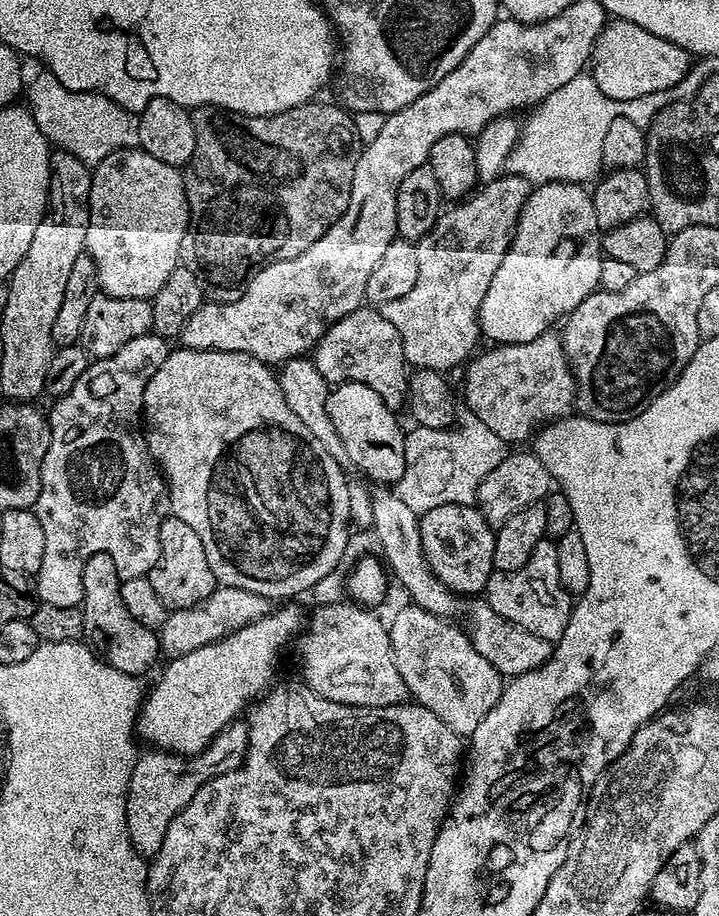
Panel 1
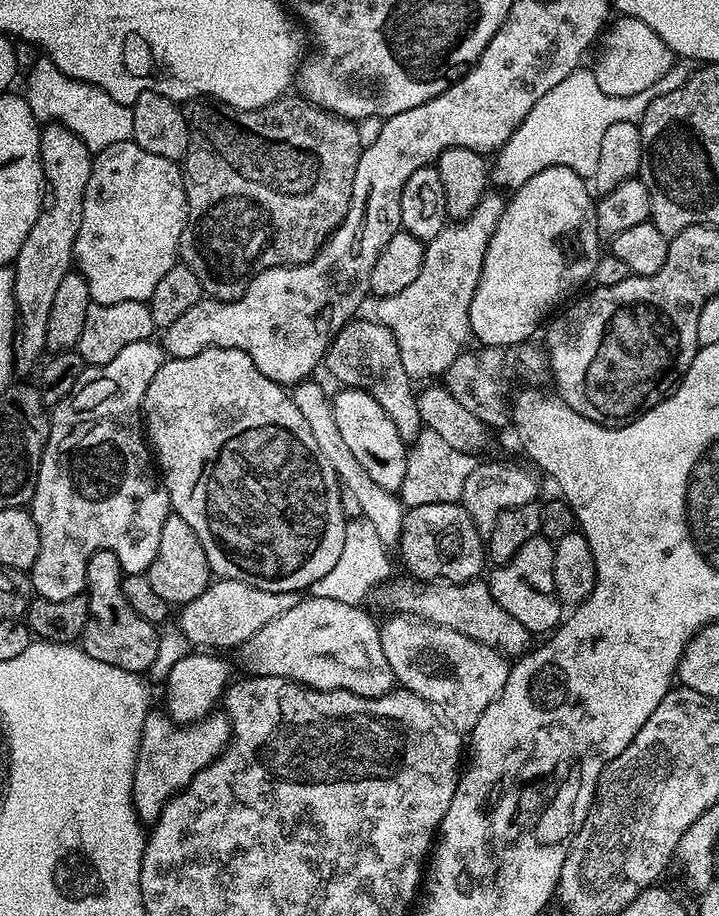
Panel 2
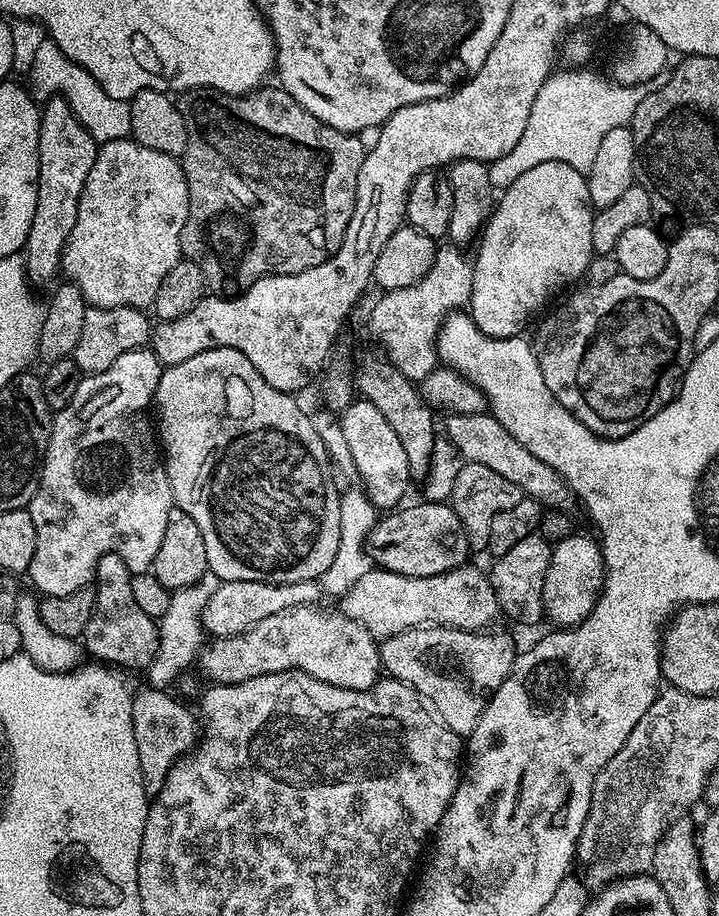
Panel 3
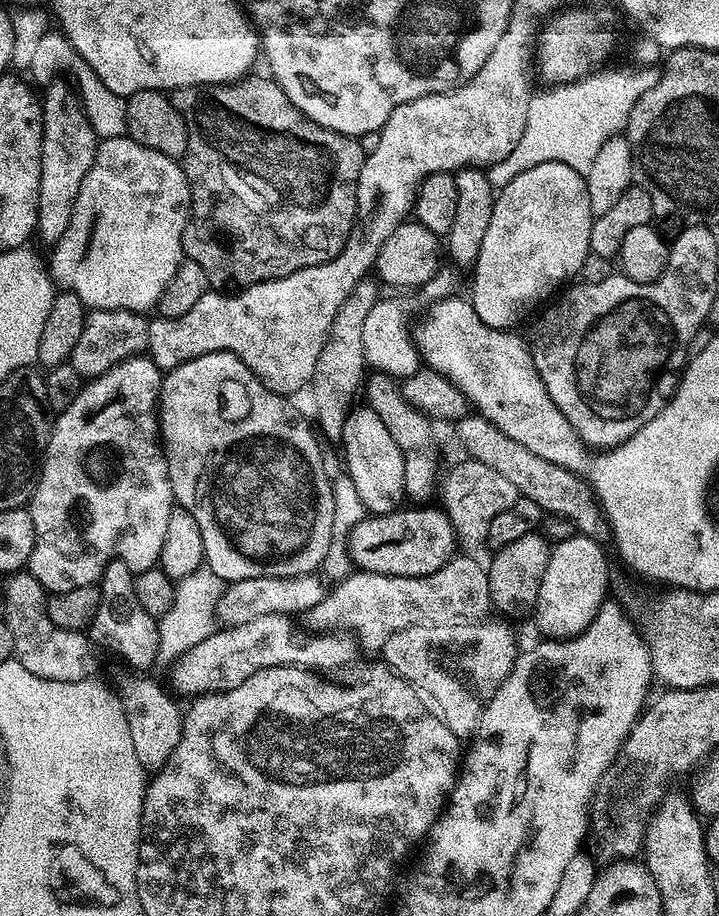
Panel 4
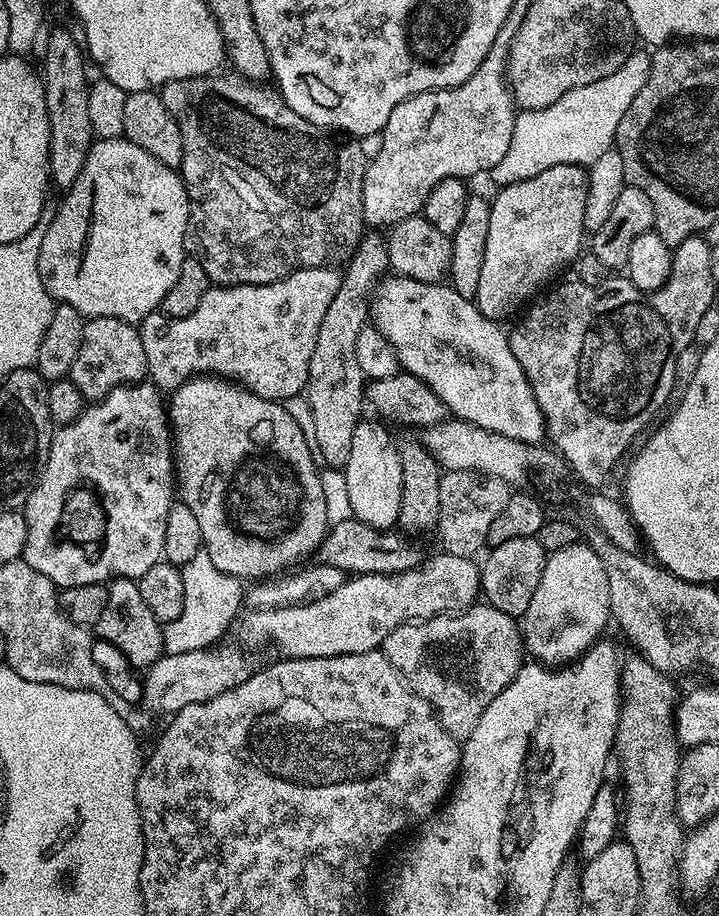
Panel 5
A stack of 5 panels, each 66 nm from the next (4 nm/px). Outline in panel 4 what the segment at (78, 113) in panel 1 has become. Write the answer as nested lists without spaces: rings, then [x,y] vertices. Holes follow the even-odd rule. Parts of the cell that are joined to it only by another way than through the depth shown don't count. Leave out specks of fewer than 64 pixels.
[[[59,30],[44,31],[27,71],[40,83],[40,86],[51,84],[57,74],[69,72],[69,74],[64,74],[70,77],[76,93],[80,95],[80,101],[86,110],[86,118],[90,118],[90,126],[96,137],[100,140],[109,140],[128,134],[128,127],[126,126],[127,99],[114,94],[114,90],[110,90],[110,86],[106,86],[106,82],[102,82],[102,78],[98,78],[98,74],[94,74],[94,70],[90,70],[88,63],[78,55],[63,32]]]

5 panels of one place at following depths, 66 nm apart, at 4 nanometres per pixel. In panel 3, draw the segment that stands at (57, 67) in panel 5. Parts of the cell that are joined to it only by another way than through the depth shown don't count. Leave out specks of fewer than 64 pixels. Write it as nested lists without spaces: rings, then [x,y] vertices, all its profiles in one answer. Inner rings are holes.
[[[55,95],[43,101],[38,134],[38,202],[23,253],[24,262],[28,265],[28,278],[33,285],[44,284],[60,272],[60,256],[70,238],[70,230],[74,230],[78,202],[90,174],[90,166],[94,166],[96,161],[97,147],[96,140],[85,130],[82,122],[78,122],[63,96]]]

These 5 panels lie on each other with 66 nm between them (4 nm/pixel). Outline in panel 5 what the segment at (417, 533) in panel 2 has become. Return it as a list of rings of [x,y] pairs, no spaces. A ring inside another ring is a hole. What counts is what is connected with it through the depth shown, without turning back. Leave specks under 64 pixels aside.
[[[351,518],[331,526],[324,541],[318,549],[319,563],[337,567],[345,574],[367,574],[377,572],[388,576],[391,572],[405,572],[421,563],[420,548],[416,544],[408,544],[408,540],[396,530],[371,528],[361,520]]]

